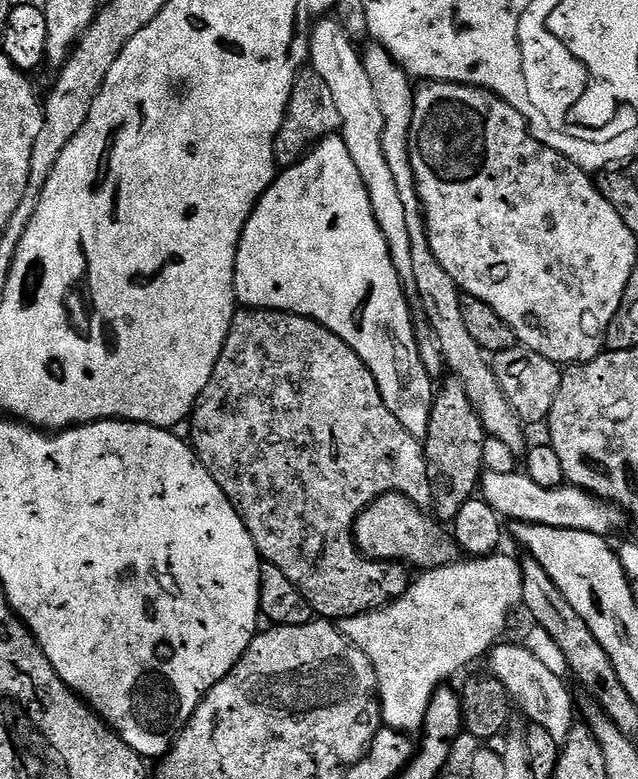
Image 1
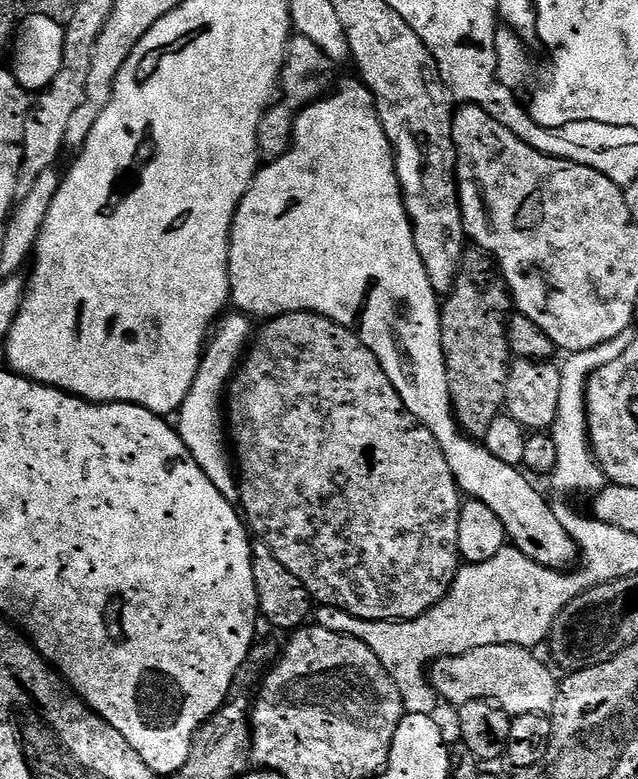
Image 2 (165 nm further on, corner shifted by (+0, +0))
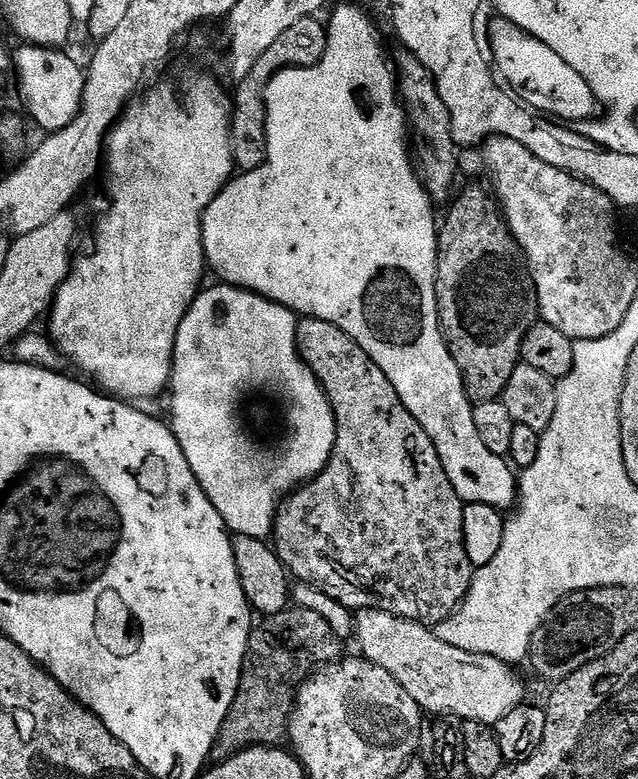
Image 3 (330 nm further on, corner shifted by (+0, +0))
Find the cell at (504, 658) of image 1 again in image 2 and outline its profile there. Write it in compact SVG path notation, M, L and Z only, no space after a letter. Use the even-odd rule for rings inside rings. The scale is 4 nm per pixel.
M513 644L478 646L461 656L444 656L430 668L430 683L437 697L453 706L475 700L491 700L509 716L551 713L558 691L558 676L547 663L536 657L531 648Z

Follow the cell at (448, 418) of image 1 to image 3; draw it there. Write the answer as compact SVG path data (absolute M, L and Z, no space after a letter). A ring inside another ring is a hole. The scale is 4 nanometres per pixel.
M468 188L451 201L452 209L439 225L436 245L436 305L440 329L444 331L444 341L462 374L464 389L473 405L503 397L510 374L514 374L517 364L521 363L522 338L526 338L530 326L538 323L536 287L524 251L504 221L495 195L484 188Z

